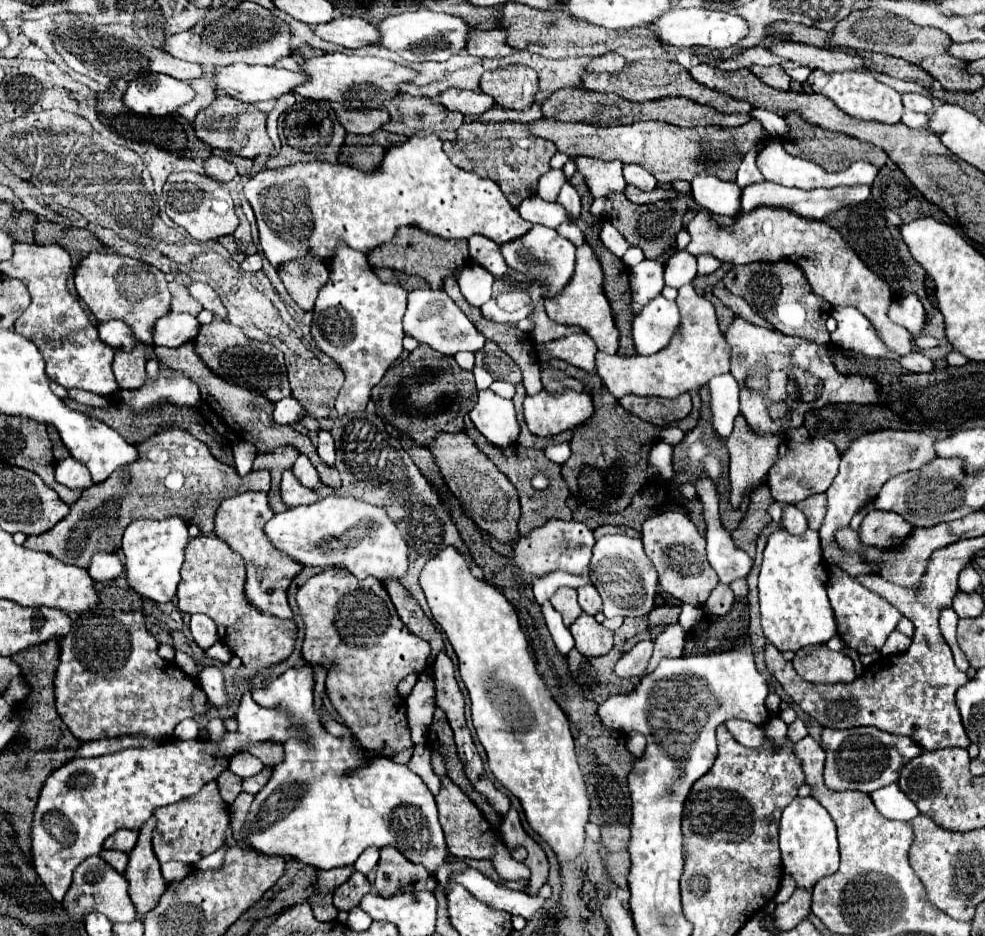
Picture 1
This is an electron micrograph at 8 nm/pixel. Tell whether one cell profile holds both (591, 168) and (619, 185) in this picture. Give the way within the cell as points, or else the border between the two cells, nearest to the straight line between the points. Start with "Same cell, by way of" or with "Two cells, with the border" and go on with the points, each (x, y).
Same cell, by way of (604, 180)

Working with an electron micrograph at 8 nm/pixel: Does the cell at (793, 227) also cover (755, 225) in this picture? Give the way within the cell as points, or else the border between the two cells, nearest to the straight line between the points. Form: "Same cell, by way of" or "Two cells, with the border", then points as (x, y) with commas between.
Same cell, by way of (772, 217)

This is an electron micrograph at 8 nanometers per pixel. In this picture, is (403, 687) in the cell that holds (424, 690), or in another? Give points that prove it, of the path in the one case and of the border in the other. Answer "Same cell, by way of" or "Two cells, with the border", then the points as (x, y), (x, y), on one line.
Two cells, with the border (405, 699), (408, 699), (408, 696), (410, 696), (410, 694), (412, 693), (412, 690), (414, 689), (416, 682), (418, 681), (419, 675)

